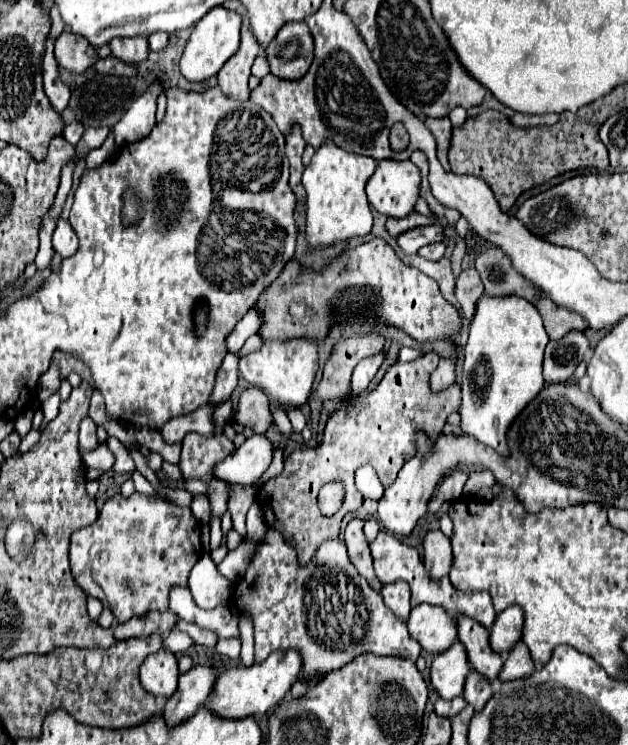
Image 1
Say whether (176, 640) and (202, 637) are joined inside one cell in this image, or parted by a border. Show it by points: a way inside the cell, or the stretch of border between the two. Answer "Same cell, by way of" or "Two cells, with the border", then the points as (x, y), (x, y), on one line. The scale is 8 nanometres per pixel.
Two cells, with the border (175, 627), (180, 629), (180, 631), (188, 633), (195, 641), (195, 644)

